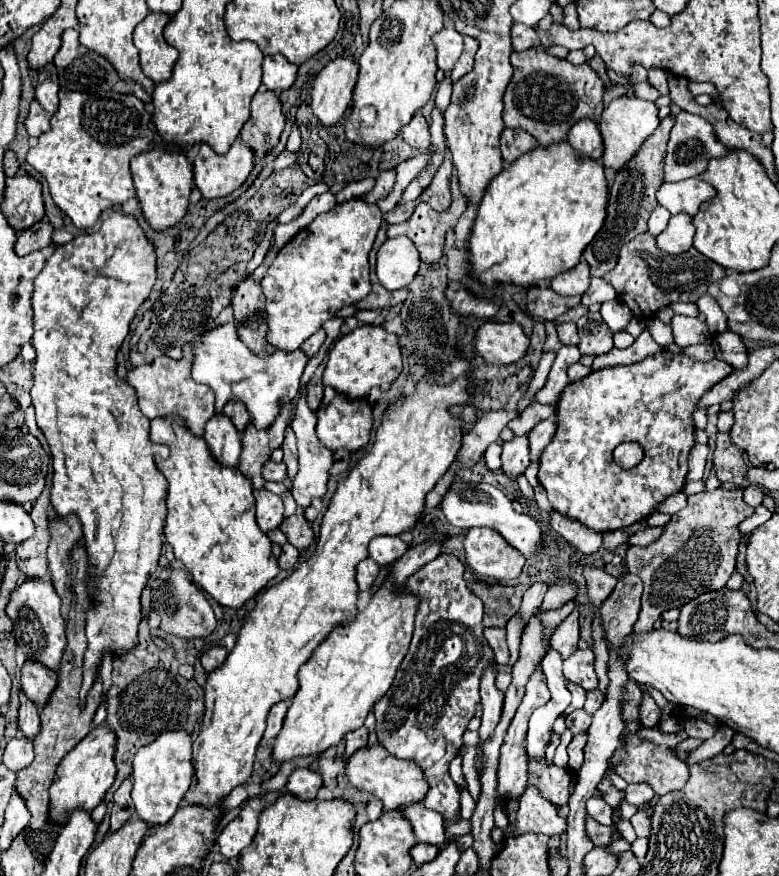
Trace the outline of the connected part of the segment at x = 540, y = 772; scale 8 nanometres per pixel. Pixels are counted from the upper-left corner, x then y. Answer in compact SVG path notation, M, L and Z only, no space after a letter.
M544 759L542 761L530 761L530 783L528 785L538 785L542 795L556 803L568 803L568 785L572 779L572 773L568 773L570 769L560 769L554 765L546 765Z

